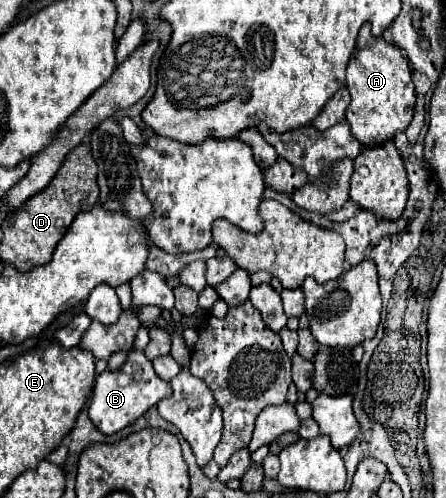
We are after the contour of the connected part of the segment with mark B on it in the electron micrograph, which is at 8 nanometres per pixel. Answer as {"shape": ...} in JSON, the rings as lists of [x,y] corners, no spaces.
{"shape":[[[129,351],[127,361],[115,369],[115,371],[105,371],[97,377],[91,405],[89,405],[89,419],[93,425],[105,433],[113,435],[127,425],[135,423],[149,407],[157,405],[161,399],[171,395],[171,385],[163,379],[157,377],[151,361],[145,357],[143,351]]]}

